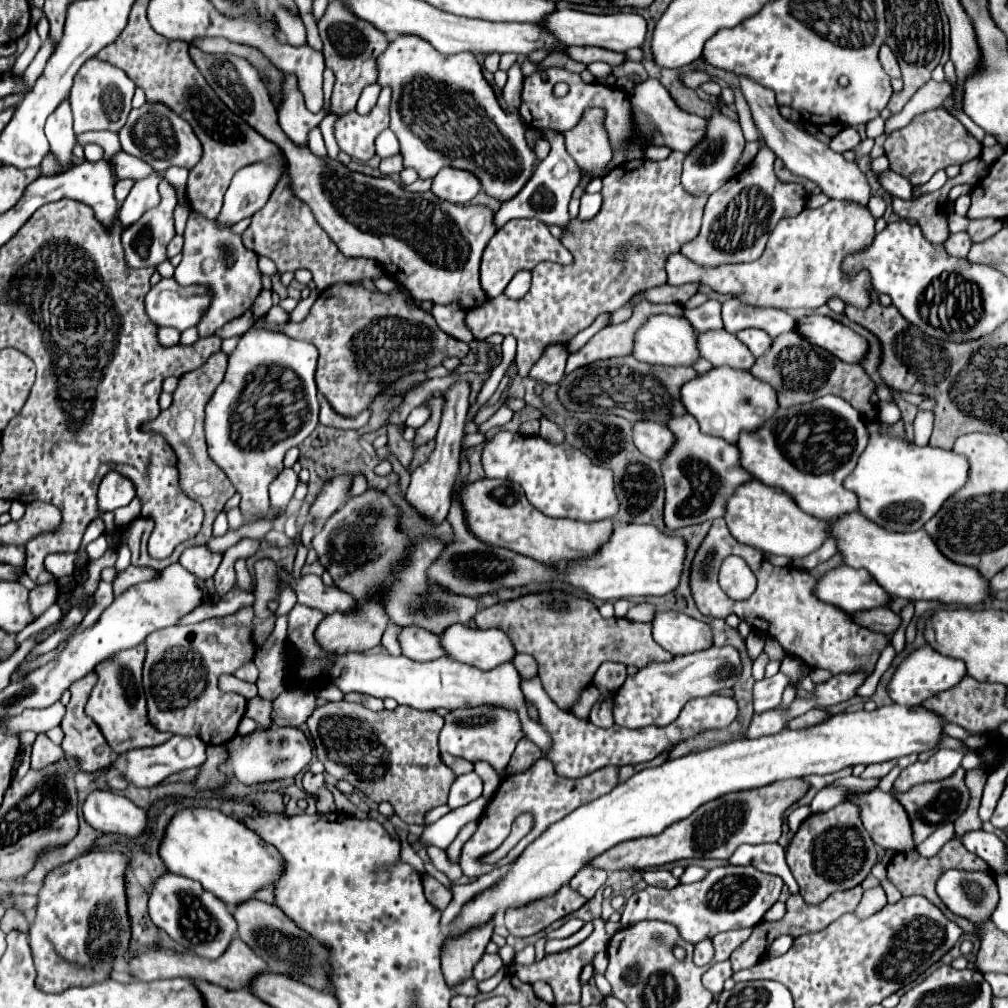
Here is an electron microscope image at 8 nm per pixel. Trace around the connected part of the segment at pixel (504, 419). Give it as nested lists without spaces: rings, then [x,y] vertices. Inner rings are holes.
[[[502,404],[491,418],[479,426],[479,432],[484,434],[495,426],[505,425],[512,419],[513,415],[514,411],[510,410],[506,404]]]

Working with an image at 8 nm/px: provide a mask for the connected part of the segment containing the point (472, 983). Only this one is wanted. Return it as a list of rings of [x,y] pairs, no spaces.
[[[468,978],[464,984],[460,982],[456,988],[456,994],[464,994],[464,996],[478,996],[480,990],[478,990],[478,982],[474,978]]]

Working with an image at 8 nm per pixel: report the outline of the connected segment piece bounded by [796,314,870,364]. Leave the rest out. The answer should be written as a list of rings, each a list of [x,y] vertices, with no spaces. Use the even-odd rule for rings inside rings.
[[[814,314],[814,316],[800,318],[796,330],[812,344],[832,352],[836,358],[850,364],[860,364],[868,356],[868,350],[870,350],[866,338],[862,338],[852,328],[828,316]]]

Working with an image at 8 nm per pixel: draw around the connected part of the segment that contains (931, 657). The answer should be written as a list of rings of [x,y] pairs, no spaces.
[[[924,646],[920,650],[914,650],[898,666],[896,674],[892,676],[892,680],[888,684],[888,694],[896,704],[908,704],[908,706],[922,704],[930,696],[934,696],[942,690],[954,688],[954,684],[958,684],[958,680],[962,680],[962,676],[966,676],[966,664],[962,664],[962,660],[946,658],[940,652],[936,652],[932,646]]]

